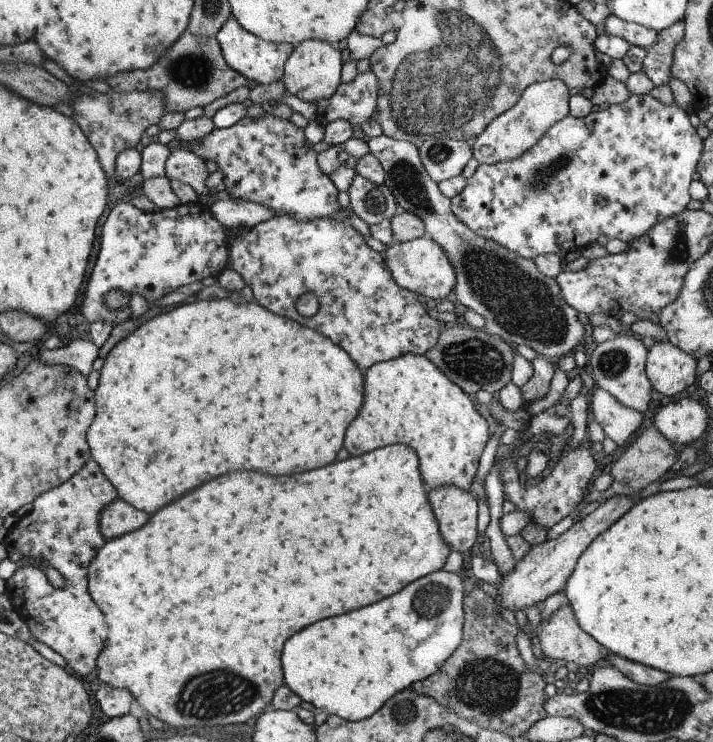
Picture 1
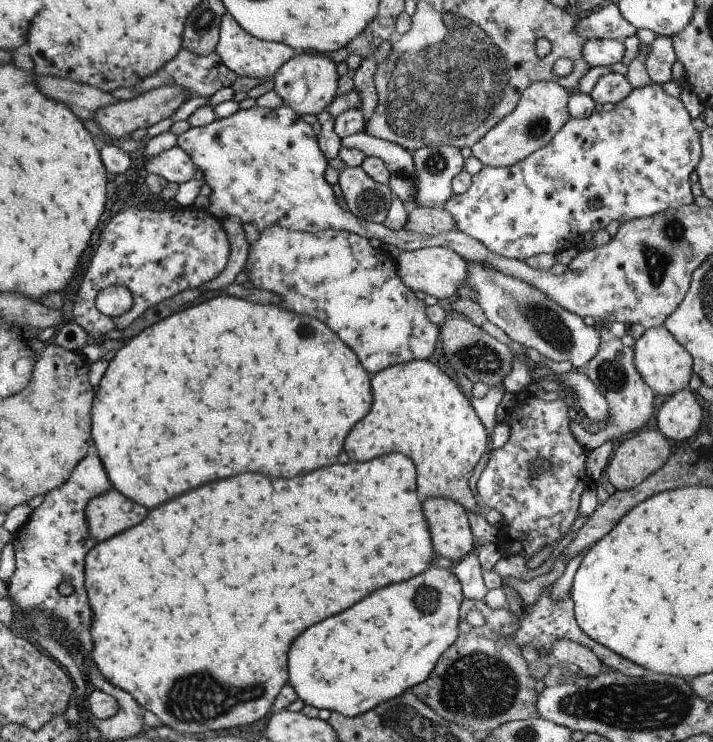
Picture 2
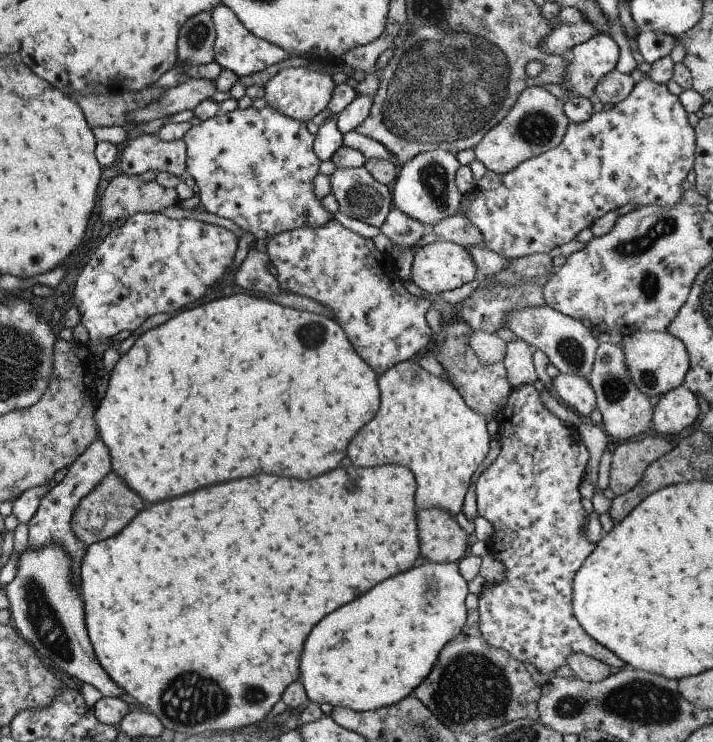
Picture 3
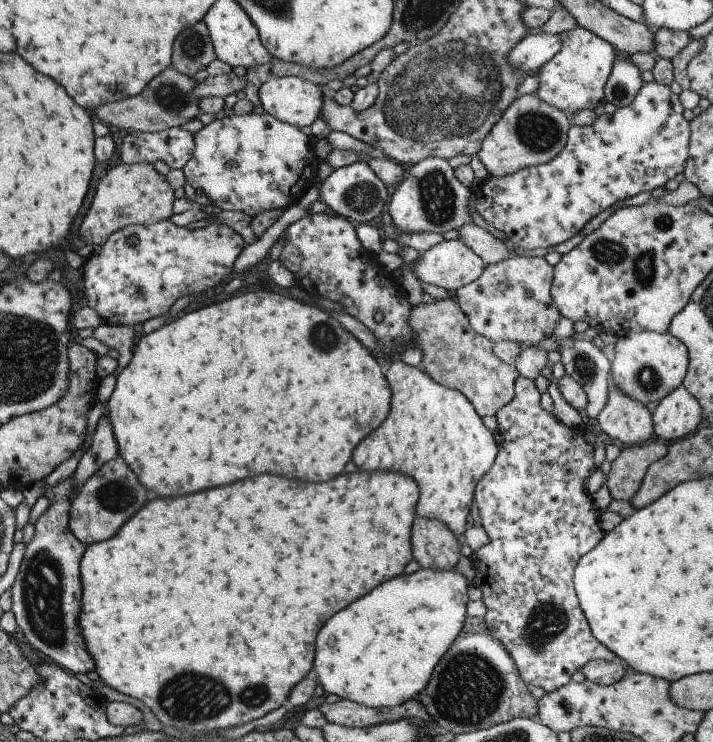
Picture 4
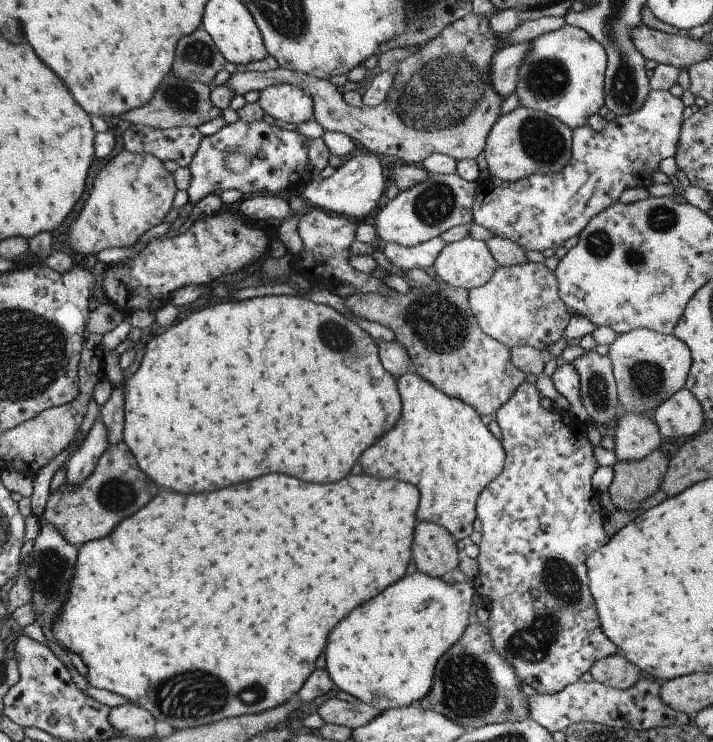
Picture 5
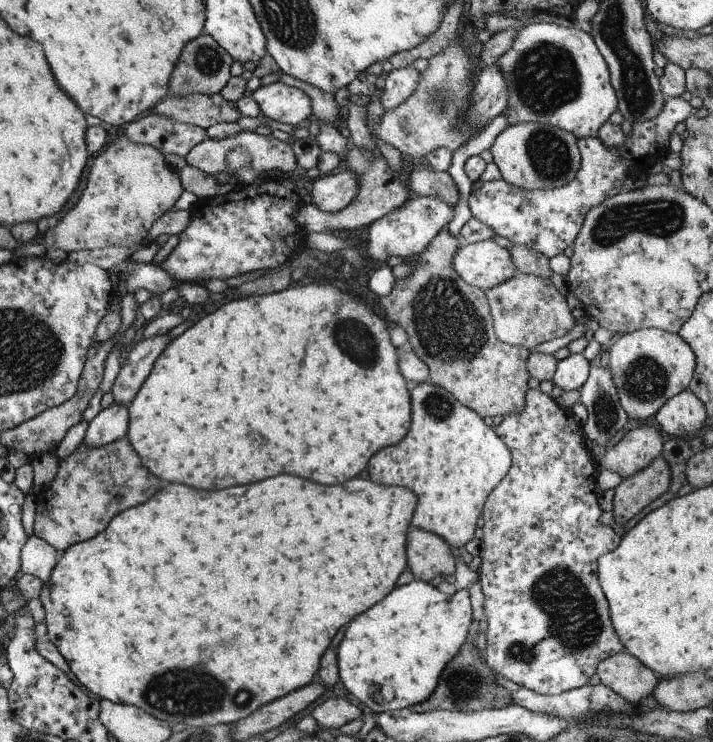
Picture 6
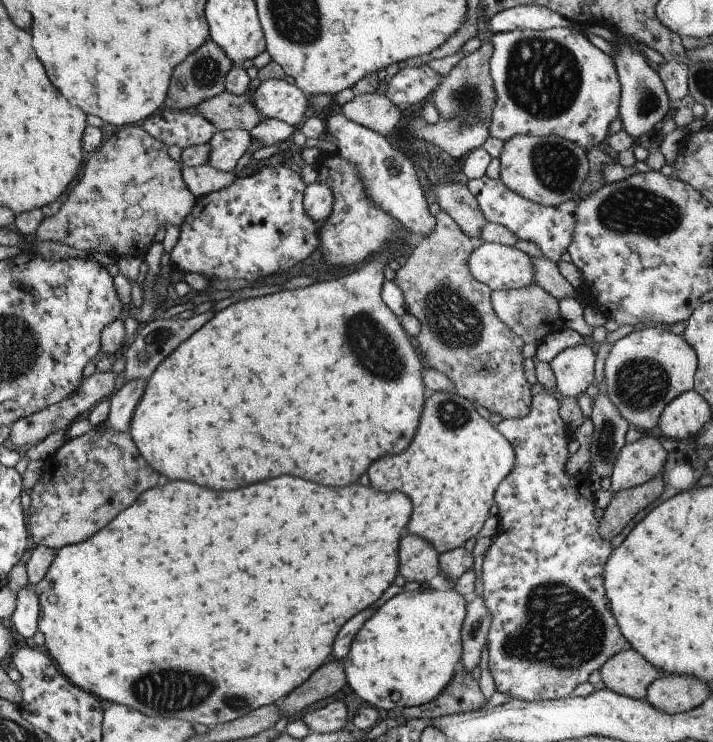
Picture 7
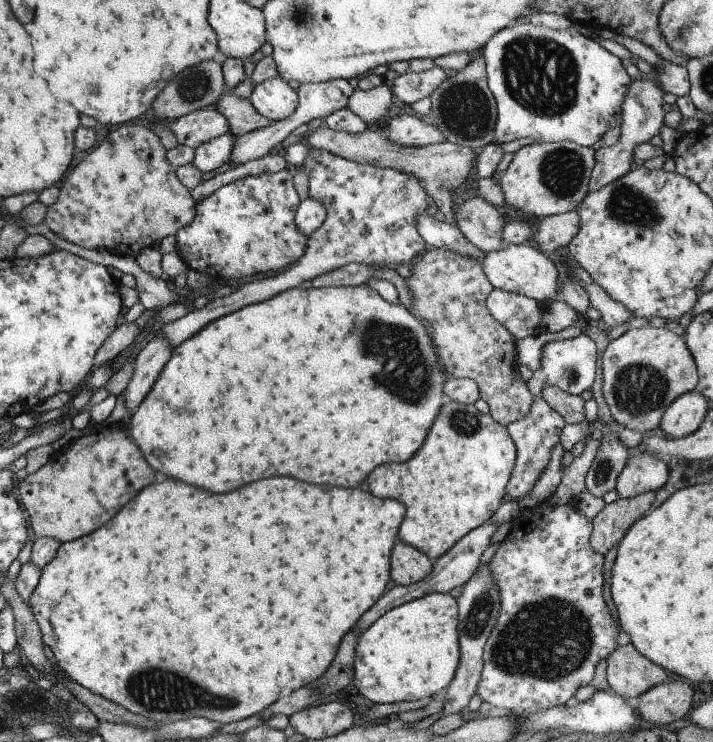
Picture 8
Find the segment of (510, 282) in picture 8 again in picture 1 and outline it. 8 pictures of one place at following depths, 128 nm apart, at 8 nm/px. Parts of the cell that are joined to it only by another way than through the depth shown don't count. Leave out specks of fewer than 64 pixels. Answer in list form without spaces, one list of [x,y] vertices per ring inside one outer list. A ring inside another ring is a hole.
[[[426,235],[402,243],[392,241],[381,255],[389,274],[400,288],[414,292],[423,300],[446,298],[445,296],[453,290],[455,284],[453,266],[449,264],[449,258],[445,258],[441,248]]]

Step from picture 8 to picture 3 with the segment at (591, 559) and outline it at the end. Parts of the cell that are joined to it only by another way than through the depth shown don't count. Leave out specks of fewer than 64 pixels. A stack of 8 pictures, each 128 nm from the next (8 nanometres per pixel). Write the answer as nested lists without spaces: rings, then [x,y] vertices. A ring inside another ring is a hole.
[[[524,385],[514,387],[508,398],[506,399],[504,407],[500,409],[497,415],[494,417],[497,424],[499,424],[499,434],[501,442],[501,450],[497,454],[497,458],[493,460],[492,464],[489,464],[481,474],[479,478],[475,480],[475,497],[477,504],[477,517],[483,517],[487,519],[493,526],[493,532],[487,541],[487,547],[491,556],[503,563],[505,567],[505,579],[500,584],[488,584],[485,583],[478,596],[478,630],[481,637],[485,640],[487,646],[502,649],[505,653],[508,653],[517,661],[527,660],[541,673],[554,672],[555,668],[559,668],[561,665],[566,665],[568,657],[572,653],[582,653],[590,658],[599,660],[604,663],[611,670],[621,670],[625,665],[613,652],[606,650],[603,646],[600,646],[597,642],[594,642],[577,623],[577,620],[573,617],[571,600],[572,600],[572,581],[575,572],[581,567],[581,564],[585,561],[585,558],[591,554],[594,550],[595,543],[587,542],[584,531],[582,528],[584,519],[584,510],[581,506],[581,497],[578,494],[578,488],[581,480],[581,474],[587,466],[589,460],[589,454],[585,449],[585,446],[581,443],[578,437],[577,431],[573,427],[565,427],[564,423],[553,416],[541,402],[540,392],[537,392],[532,385]]]

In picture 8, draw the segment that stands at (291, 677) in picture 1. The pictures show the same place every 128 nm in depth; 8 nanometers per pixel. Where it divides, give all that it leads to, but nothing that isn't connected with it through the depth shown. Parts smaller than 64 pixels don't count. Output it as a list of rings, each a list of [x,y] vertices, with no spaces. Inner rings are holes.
[[[431,593],[384,612],[357,639],[352,682],[373,704],[409,702],[442,694],[459,660],[457,603],[449,593]]]

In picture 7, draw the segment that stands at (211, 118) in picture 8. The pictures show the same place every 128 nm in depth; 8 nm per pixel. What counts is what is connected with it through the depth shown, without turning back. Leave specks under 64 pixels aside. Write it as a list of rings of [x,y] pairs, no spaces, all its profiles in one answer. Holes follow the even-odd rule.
[[[165,108],[145,118],[142,128],[166,147],[177,146],[180,149],[205,144],[217,132],[217,128],[199,112]]]

